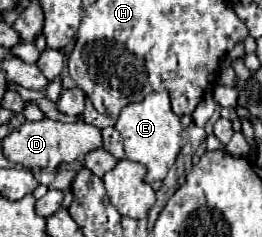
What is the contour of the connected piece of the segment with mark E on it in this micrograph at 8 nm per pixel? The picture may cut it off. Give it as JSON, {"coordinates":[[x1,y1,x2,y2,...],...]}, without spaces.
{"coordinates":[[168,91,150,93,140,103,130,103,120,111,120,117,116,121,116,129,120,131,124,139,124,151,126,157,132,161,142,163,148,173,144,177,146,183,162,181,168,173,168,169,174,165,180,149,187,142,186,135,180,117,170,109,170,95]]}

